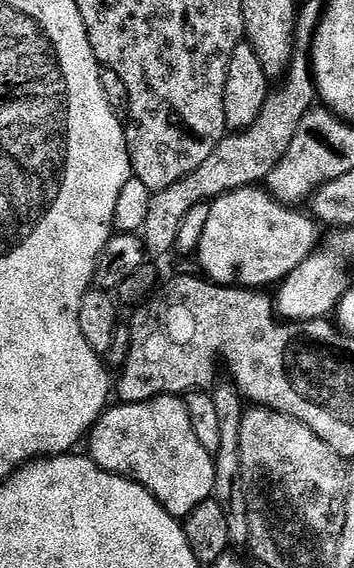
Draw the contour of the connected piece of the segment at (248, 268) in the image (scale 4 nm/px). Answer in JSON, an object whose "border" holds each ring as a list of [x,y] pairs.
{"border":[[[256,185],[238,188],[237,191],[218,196],[210,203],[210,218],[206,221],[206,230],[202,232],[198,252],[201,267],[199,270],[211,282],[225,287],[264,289],[267,288],[267,283],[279,284],[294,269],[298,269],[302,261],[318,246],[317,220],[308,215],[307,219],[302,211],[277,203],[267,190]]]}

